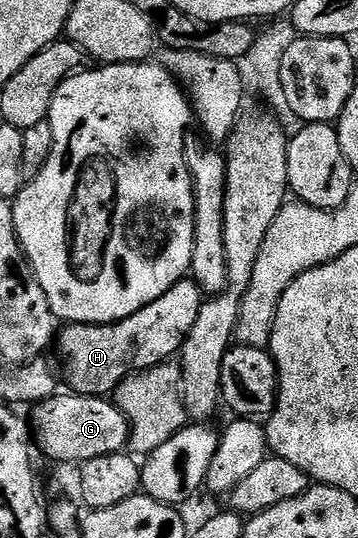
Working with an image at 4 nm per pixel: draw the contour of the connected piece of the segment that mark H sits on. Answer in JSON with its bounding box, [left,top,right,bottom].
[57,279,204,397]

